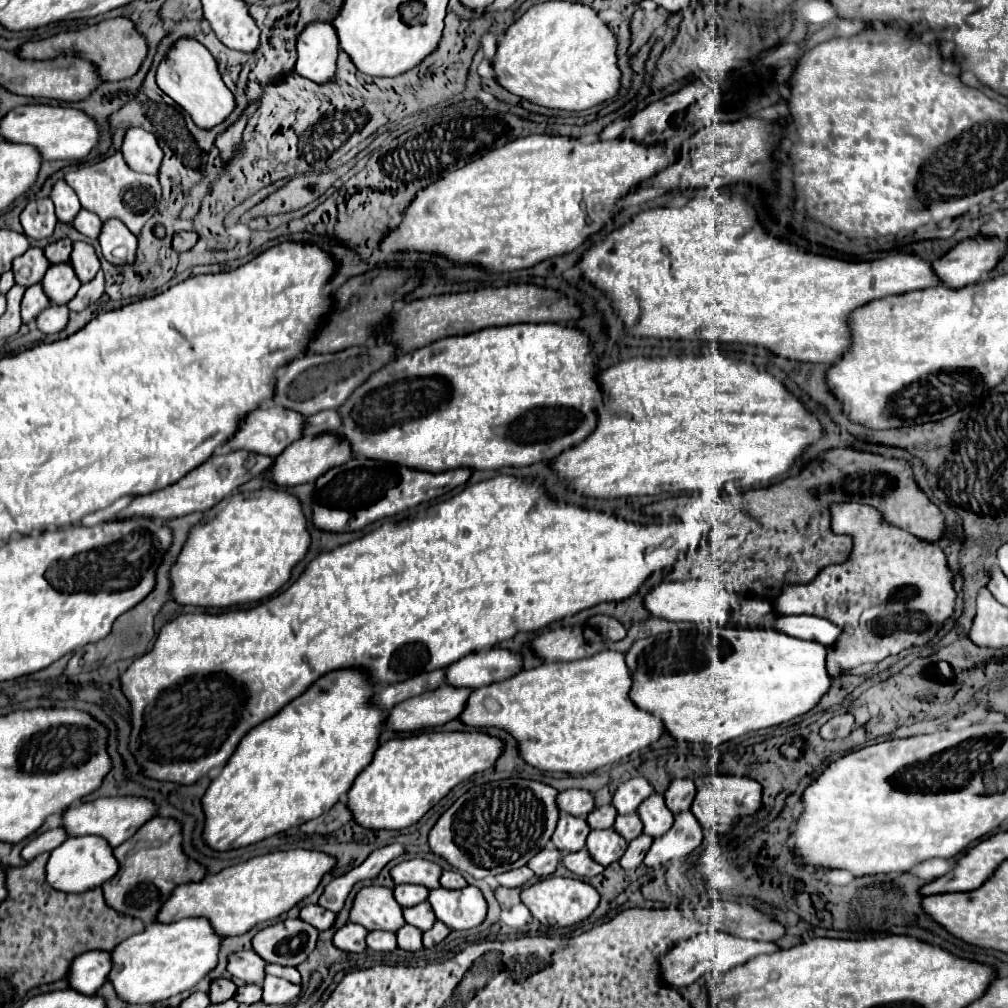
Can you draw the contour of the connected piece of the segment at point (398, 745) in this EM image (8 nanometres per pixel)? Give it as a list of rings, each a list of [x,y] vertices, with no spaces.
[[[419,732],[381,744],[373,762],[355,778],[347,794],[353,818],[365,828],[403,830],[431,810],[453,786],[491,768],[505,742],[485,732]]]

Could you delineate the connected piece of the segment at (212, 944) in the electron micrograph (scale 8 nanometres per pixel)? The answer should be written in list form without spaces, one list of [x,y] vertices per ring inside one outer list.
[[[201,916],[183,918],[177,922],[169,922],[169,924],[153,922],[141,934],[127,938],[113,950],[113,970],[109,974],[109,980],[113,982],[119,998],[123,998],[129,1004],[145,1004],[145,1002],[159,1002],[159,1000],[171,998],[175,994],[191,990],[205,974],[209,974],[217,966],[223,940],[225,940],[225,936],[219,936],[213,930],[211,922]]]

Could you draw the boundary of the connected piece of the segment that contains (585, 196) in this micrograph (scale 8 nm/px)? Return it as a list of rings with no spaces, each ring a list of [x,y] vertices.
[[[525,136],[503,148],[469,162],[461,170],[447,174],[417,194],[405,210],[403,222],[393,230],[385,244],[391,250],[423,250],[437,252],[455,262],[477,262],[491,272],[507,272],[535,266],[547,258],[563,256],[577,250],[589,236],[601,232],[617,214],[619,202],[637,190],[641,182],[659,174],[679,150],[663,142],[641,146],[629,138],[595,140],[583,144],[571,136]]]

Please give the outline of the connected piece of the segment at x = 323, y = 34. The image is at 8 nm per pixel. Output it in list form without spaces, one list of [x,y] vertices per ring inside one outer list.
[[[313,22],[297,40],[297,64],[295,70],[317,82],[325,84],[337,78],[337,56],[339,56],[337,32],[331,24]]]

